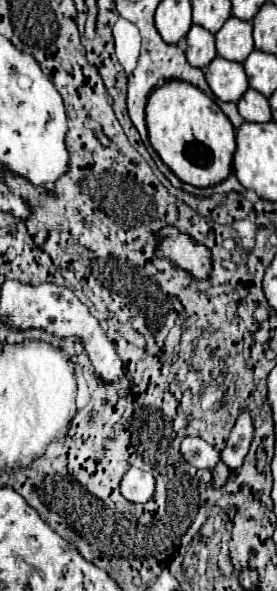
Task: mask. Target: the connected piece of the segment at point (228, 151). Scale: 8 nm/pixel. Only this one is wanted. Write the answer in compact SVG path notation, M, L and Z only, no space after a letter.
M169 80L151 92L145 114L151 146L181 182L195 188L209 188L229 178L237 148L235 128L221 108L199 88L181 80Z

